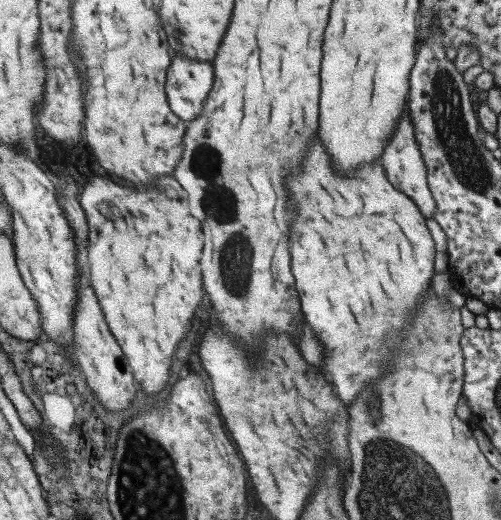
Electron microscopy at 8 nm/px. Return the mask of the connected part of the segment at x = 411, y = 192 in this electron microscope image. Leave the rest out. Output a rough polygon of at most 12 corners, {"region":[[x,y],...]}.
{"region":[[408,110],[379,163],[425,219],[436,209]]}

